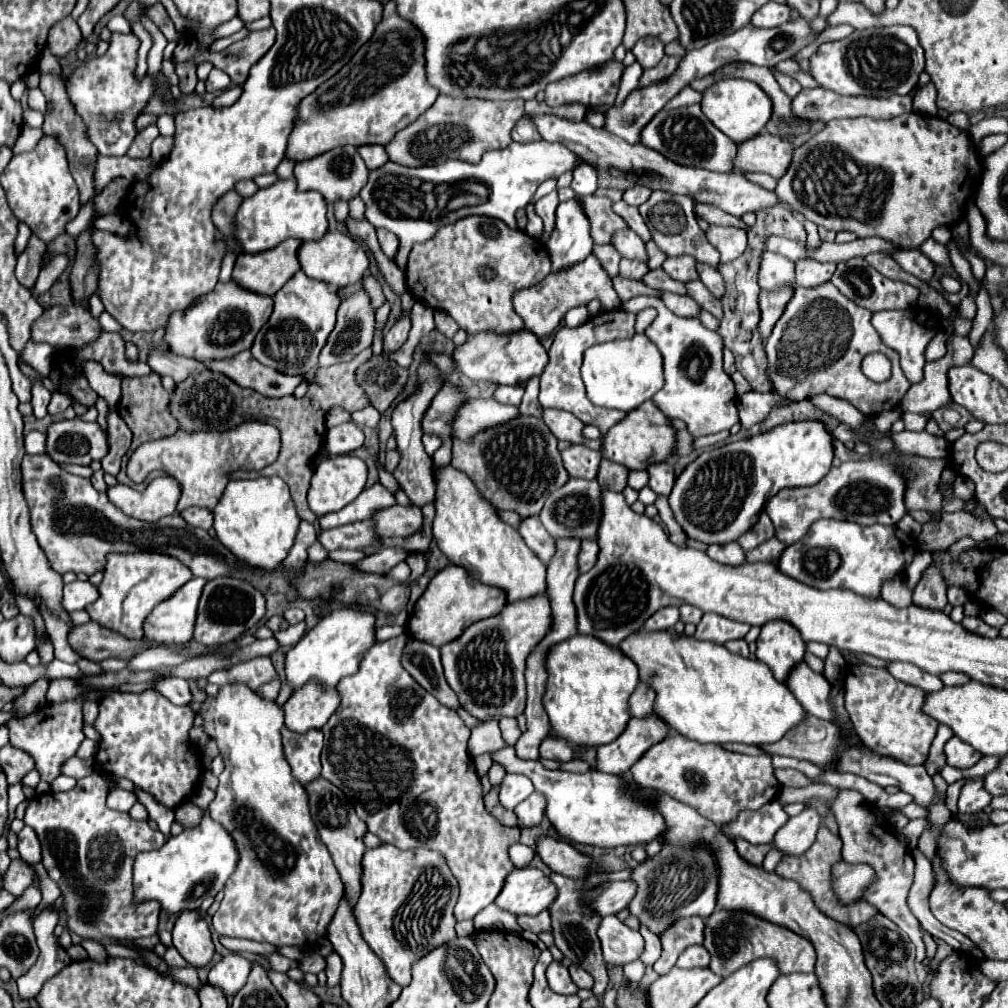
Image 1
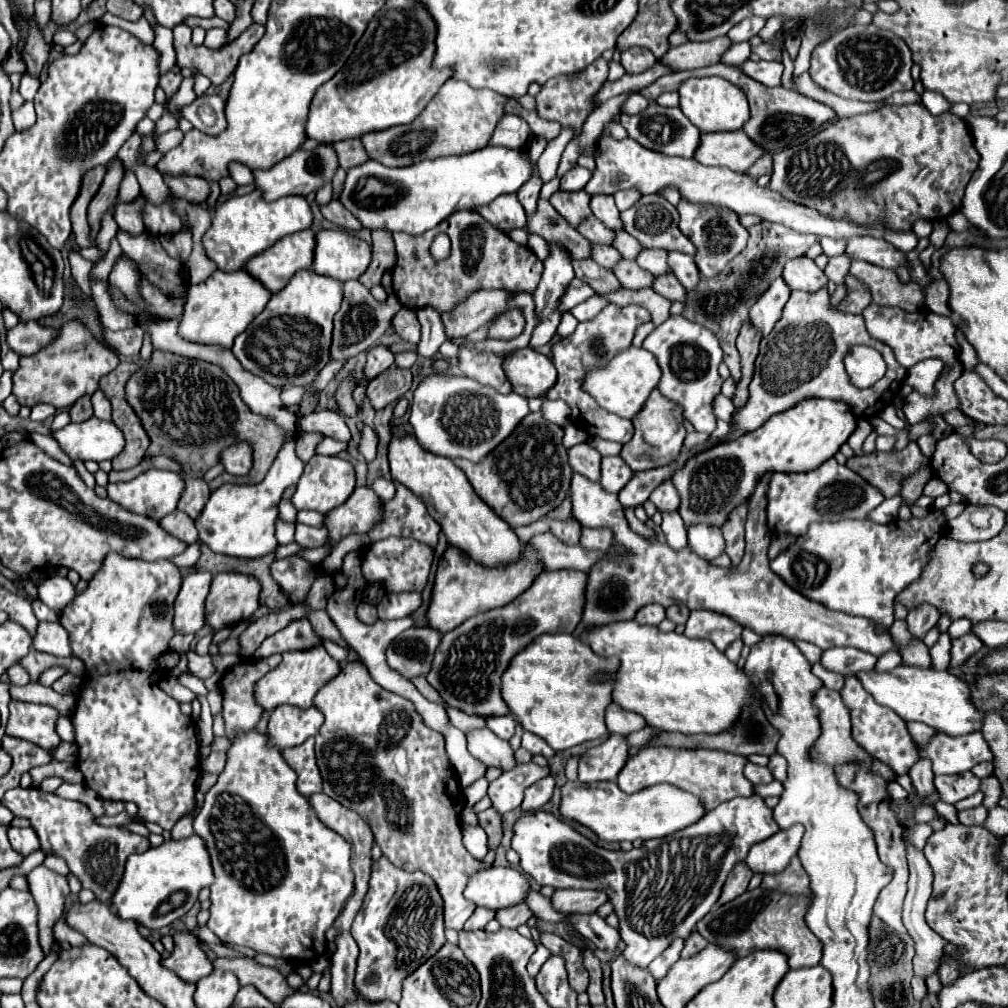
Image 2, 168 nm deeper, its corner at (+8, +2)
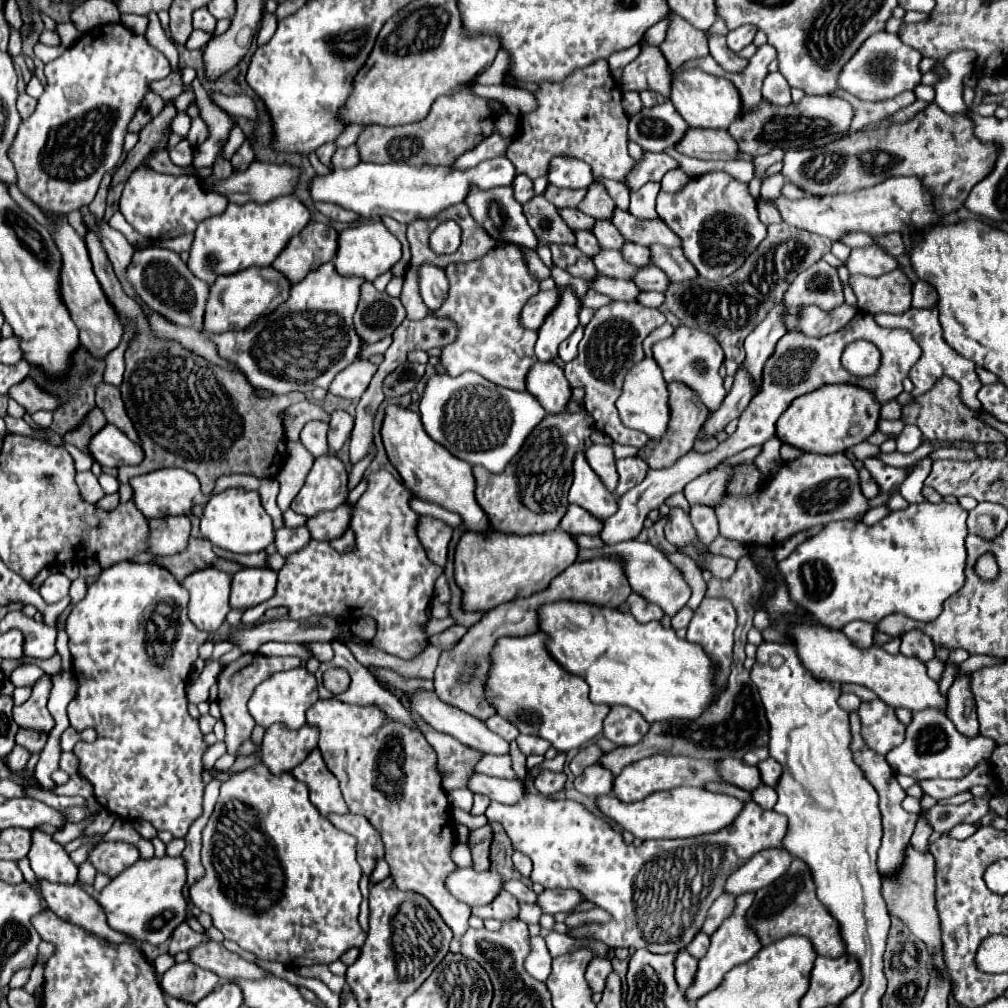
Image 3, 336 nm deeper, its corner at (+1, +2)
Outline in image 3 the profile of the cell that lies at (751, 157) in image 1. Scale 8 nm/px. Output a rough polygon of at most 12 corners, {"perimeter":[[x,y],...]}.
{"perimeter":[[688,129],[676,151],[704,161],[736,161],[728,131]]}

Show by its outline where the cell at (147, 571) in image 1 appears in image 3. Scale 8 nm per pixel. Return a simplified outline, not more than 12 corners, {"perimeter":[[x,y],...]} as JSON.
{"perimeter":[[120,561],[66,619],[80,775],[186,837],[204,735],[208,639],[188,591]]}

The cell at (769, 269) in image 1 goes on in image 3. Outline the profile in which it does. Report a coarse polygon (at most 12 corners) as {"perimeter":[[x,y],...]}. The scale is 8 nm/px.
{"perimeter":[[776,303],[746,337],[746,369],[756,389],[762,367],[786,333],[788,307]]}

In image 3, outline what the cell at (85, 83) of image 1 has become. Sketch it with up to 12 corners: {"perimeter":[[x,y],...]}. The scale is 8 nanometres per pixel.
{"perimeter":[[122,23],[46,63],[8,151],[46,217],[90,205],[166,55]]}

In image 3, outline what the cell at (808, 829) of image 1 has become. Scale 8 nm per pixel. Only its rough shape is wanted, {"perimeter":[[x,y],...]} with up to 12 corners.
{"perimeter":[[784,847],[760,851],[730,875],[726,891],[742,895],[768,887],[788,871]]}

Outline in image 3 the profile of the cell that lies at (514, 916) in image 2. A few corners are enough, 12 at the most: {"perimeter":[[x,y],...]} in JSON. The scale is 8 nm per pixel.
{"perimeter":[[502,891],[472,915],[498,921],[518,919],[520,903]]}

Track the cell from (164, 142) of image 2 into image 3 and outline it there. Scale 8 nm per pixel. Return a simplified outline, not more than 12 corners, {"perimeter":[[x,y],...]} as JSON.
{"perimeter":[[186,111],[172,121],[172,131],[182,139],[188,137],[190,117]]}

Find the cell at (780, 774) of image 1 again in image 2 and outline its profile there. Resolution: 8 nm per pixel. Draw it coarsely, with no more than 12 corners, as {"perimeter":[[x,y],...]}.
{"perimeter":[[745,763],[743,775],[753,783],[771,783],[771,771]]}

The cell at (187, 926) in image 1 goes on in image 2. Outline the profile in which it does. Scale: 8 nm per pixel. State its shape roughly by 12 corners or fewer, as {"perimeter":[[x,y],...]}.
{"perimeter":[[191,933],[175,935],[163,967],[193,985],[213,971]]}

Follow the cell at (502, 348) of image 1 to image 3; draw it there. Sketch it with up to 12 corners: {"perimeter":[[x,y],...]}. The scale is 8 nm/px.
{"perimeter":[[536,361],[526,389],[560,413],[570,385],[554,361]]}

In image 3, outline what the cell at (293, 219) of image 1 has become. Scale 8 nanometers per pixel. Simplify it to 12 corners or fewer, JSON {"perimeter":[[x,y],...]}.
{"perimeter":[[294,197],[230,203],[198,223],[188,269],[268,267],[310,223]]}

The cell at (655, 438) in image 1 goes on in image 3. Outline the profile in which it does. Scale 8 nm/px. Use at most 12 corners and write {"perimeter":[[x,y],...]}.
{"perimeter":[[668,383],[670,421],[638,457],[674,465],[694,445],[708,409],[682,383]]}

